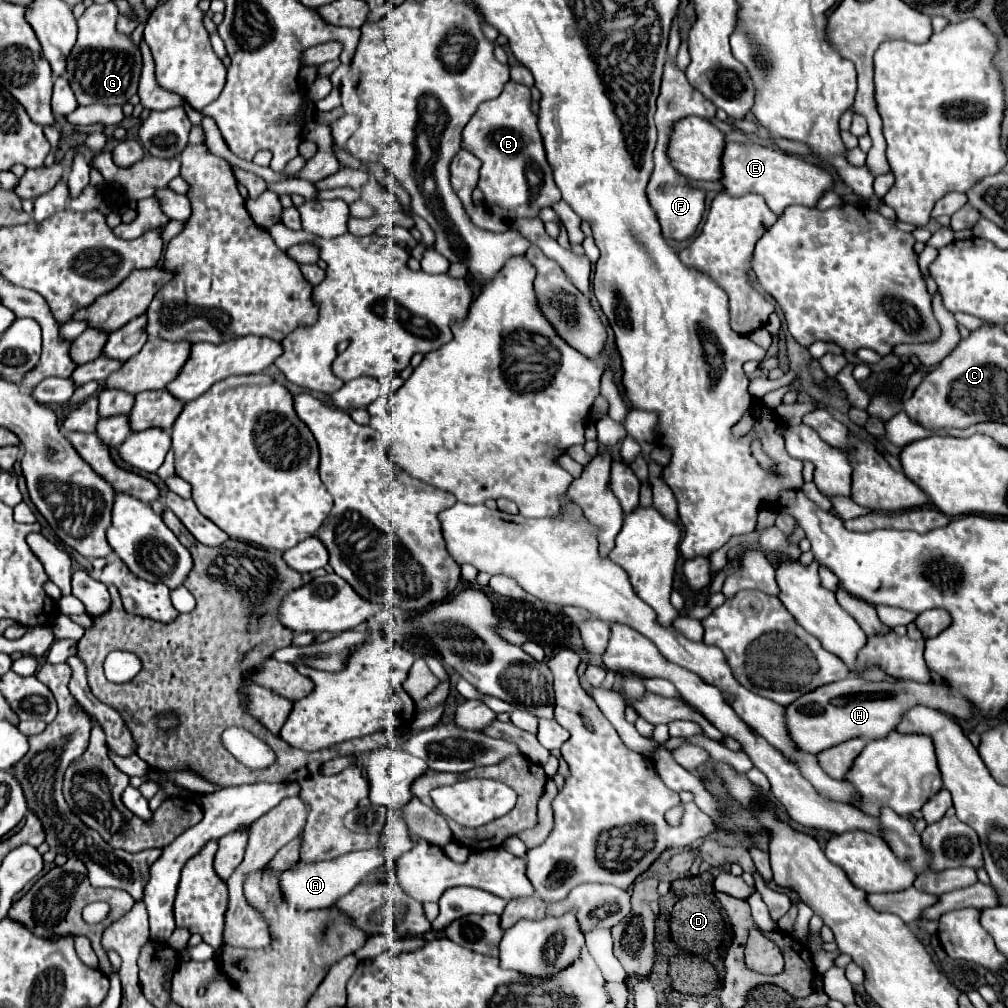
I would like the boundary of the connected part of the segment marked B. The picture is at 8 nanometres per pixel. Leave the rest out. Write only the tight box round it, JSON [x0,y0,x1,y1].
[462,81,560,221]

